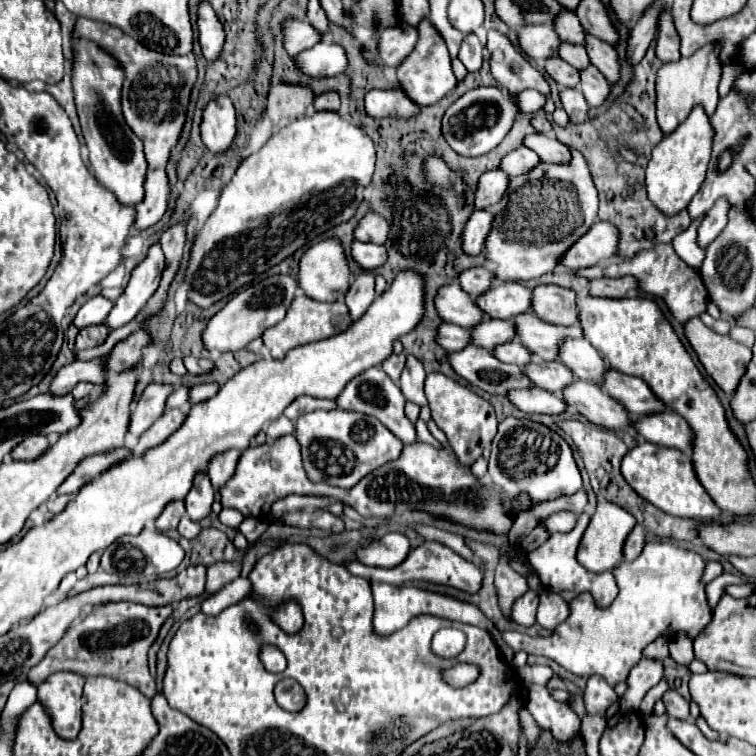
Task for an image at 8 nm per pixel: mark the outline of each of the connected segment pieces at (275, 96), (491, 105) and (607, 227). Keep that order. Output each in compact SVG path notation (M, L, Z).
M277 82L267 96L267 116L273 124L281 124L285 118L295 120L305 112L307 104L311 102L313 92L309 88Z
M479 86L465 92L451 104L443 116L443 136L447 144L461 156L483 156L493 150L511 130L519 108L515 94L505 94L497 86Z
M595 222L583 238L579 238L563 258L559 258L559 264L567 270L581 270L587 266L595 266L603 258L613 258L617 252L617 238L619 232L609 222Z

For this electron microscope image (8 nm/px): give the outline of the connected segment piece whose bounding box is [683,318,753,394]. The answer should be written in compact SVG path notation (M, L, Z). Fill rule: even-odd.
M691 318L691 322L683 324L685 328L685 336L689 340L689 344L693 346L693 350L697 352L697 358L699 362L703 364L705 372L717 382L717 386L725 392L725 394L733 394L733 390L737 388L737 382L739 378L745 374L747 370L747 362L751 362L753 358L753 352L751 348L727 338L727 336L721 336L721 334L715 334L713 330L709 330L707 326L703 326L703 322L699 318Z

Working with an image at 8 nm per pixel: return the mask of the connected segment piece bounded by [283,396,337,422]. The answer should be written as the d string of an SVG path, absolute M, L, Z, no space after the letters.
M299 396L295 402L291 402L287 406L287 410L283 412L289 420L297 420L299 416L307 414L307 412L315 412L315 410L333 410L335 400L319 400L319 398L311 398L311 396Z

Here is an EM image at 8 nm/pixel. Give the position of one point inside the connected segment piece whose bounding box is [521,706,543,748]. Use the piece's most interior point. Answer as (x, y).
(531, 731)

